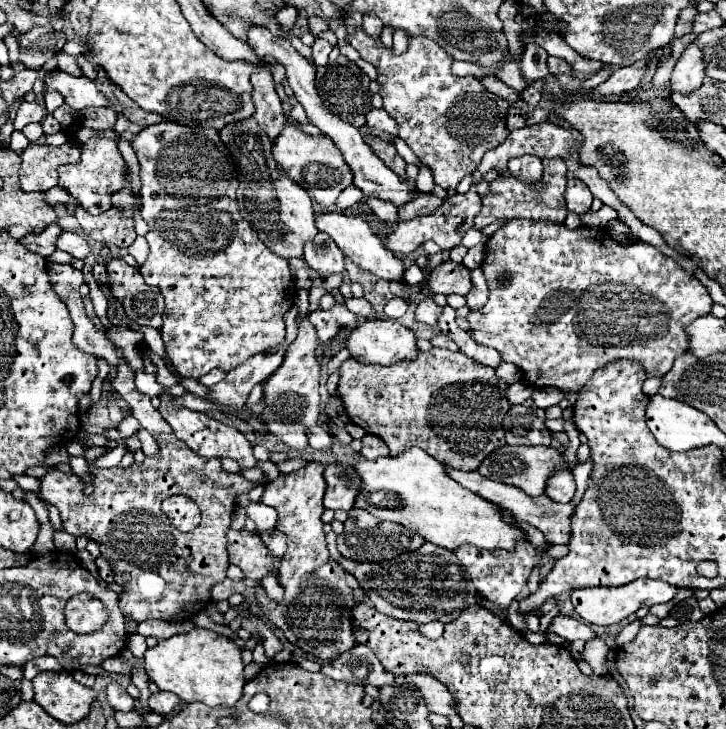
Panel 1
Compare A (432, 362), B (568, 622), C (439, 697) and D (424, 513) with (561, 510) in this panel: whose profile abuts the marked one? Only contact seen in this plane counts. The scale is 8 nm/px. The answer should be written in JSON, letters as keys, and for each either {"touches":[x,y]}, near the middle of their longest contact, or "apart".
{"A":{"touches":[460,469]},"B":"apart","C":"apart","D":{"touches":[471,490]}}

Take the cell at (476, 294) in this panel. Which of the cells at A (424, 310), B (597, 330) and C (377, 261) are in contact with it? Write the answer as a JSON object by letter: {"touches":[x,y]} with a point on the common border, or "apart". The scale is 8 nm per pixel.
{"A":"apart","B":{"touches":[488,291]},"C":"apart"}

